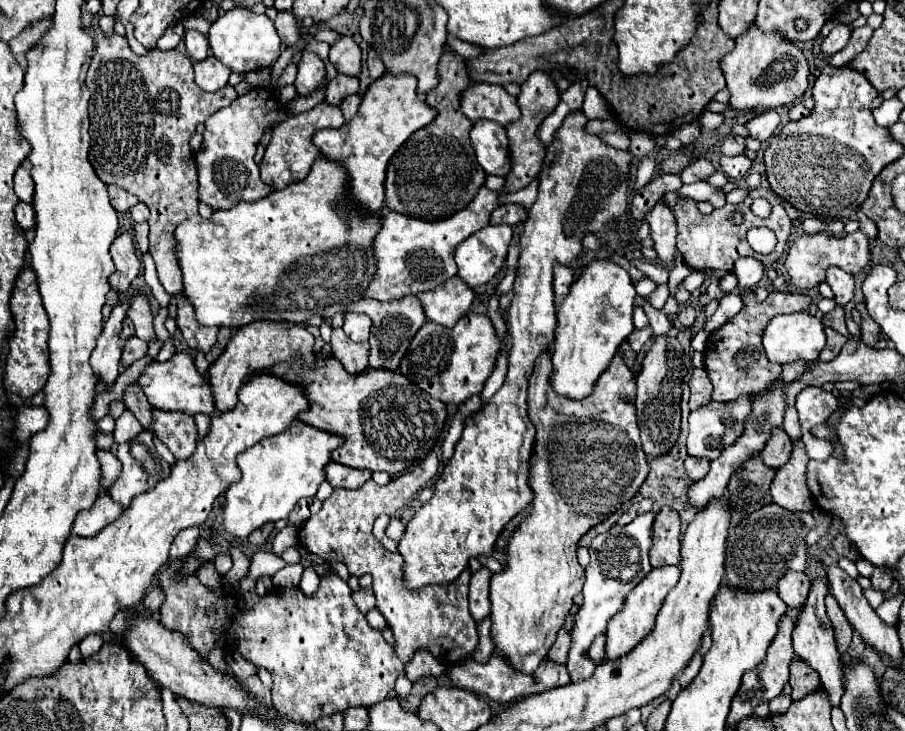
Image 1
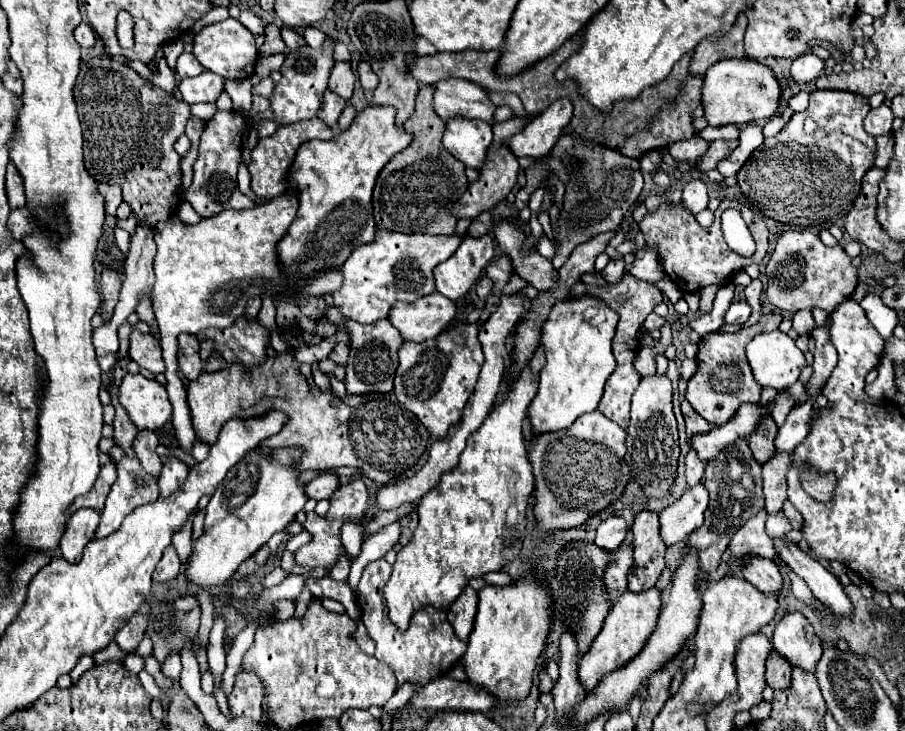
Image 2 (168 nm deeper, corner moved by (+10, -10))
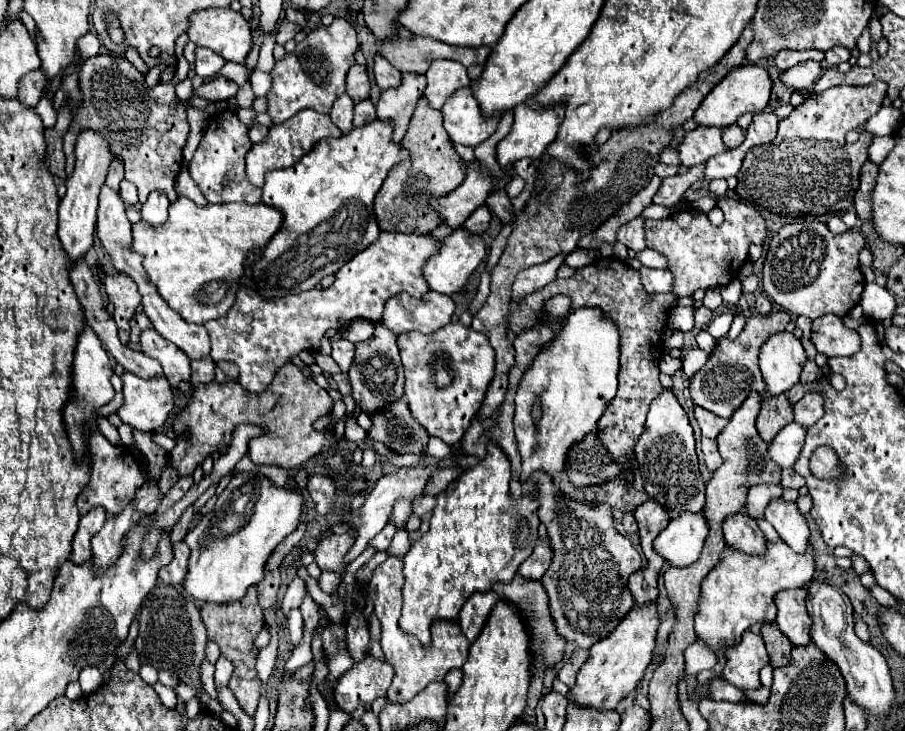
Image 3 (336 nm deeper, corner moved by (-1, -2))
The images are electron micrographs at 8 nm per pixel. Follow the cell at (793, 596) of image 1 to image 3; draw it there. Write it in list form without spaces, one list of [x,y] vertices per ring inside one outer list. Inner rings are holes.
[[[737,512],[723,522],[723,536],[731,548],[737,548],[745,554],[765,552],[765,536],[759,530],[757,522],[751,520],[751,516],[745,512]]]

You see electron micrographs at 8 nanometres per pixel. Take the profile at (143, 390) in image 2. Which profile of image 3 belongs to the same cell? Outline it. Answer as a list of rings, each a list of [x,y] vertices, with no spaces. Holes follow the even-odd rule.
[[[131,372],[121,376],[125,402],[117,410],[117,416],[123,424],[129,424],[139,432],[159,430],[171,410],[173,410],[173,392],[165,378],[143,380]]]

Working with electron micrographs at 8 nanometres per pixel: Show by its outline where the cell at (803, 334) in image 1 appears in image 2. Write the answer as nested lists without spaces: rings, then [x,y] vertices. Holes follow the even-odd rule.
[[[780,330],[756,334],[746,348],[754,378],[762,386],[772,386],[776,390],[788,388],[800,378],[806,366],[804,352],[796,346],[794,338]]]

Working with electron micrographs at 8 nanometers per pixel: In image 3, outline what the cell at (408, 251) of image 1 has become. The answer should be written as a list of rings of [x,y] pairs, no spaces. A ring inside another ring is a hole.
[[[381,232],[375,244],[339,268],[329,288],[313,288],[271,302],[261,300],[251,288],[239,288],[231,312],[205,324],[211,338],[211,358],[215,362],[235,362],[239,366],[239,384],[251,394],[261,394],[277,370],[289,364],[301,350],[321,352],[321,338],[329,328],[341,330],[359,318],[379,322],[385,300],[399,292],[421,298],[429,290],[421,268],[427,256],[437,252],[439,242],[429,234]]]

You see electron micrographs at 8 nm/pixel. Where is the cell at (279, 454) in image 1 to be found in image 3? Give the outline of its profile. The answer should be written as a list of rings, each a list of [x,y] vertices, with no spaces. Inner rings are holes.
[[[257,470],[239,472],[221,492],[215,508],[201,516],[185,536],[191,550],[183,588],[197,602],[227,606],[243,600],[251,586],[263,580],[263,568],[277,544],[299,526],[303,498],[293,488],[277,488]]]

